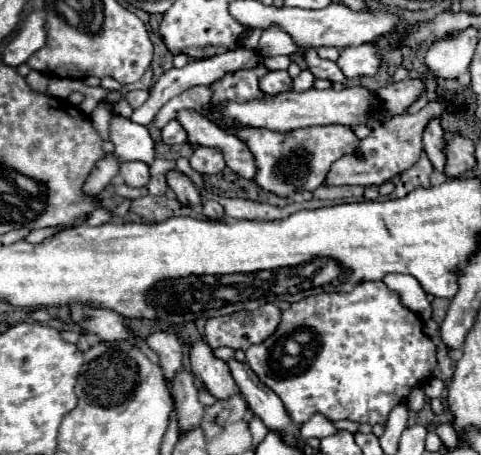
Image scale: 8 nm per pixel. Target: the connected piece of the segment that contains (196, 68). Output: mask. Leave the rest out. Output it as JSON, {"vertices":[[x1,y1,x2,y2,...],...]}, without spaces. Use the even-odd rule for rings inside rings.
{"vertices":[[235,49,235,51,227,51,227,53,217,55,217,57,211,57,211,59,191,61,191,63,187,63,183,69,169,69,169,71,165,71,165,73,159,77,159,81,153,85,149,99,147,99,139,109,133,111,131,121,141,121,143,125,149,125,149,123,153,121,153,117,157,115,157,111,159,111,169,99,181,95,183,91,187,91,187,89,191,89,191,87,195,87,195,85,211,85,211,83,215,83,217,79,225,77,227,73,233,73,233,71,239,71,239,69,257,67,257,65,263,65,263,67,267,67,267,69,271,69,271,71,273,71,273,69,287,69,289,63,291,63,289,57,263,57,263,55,259,55,257,51,253,51,253,49]]}

